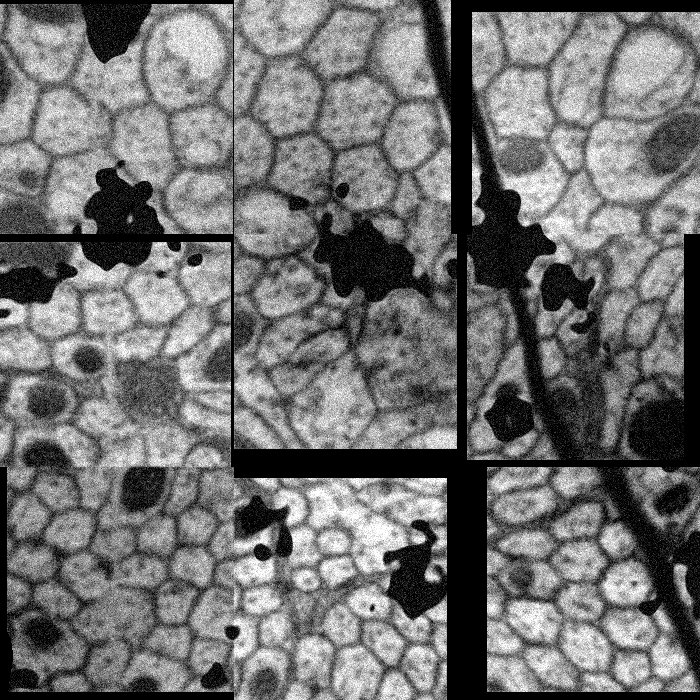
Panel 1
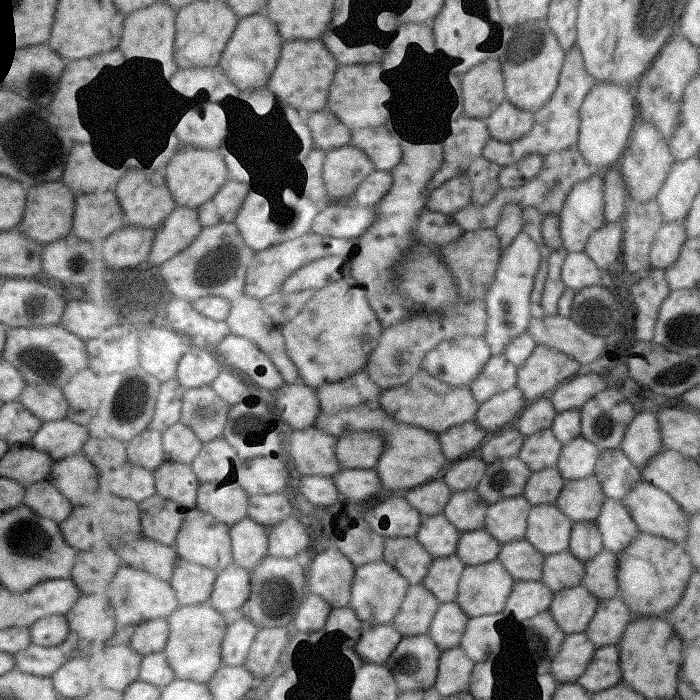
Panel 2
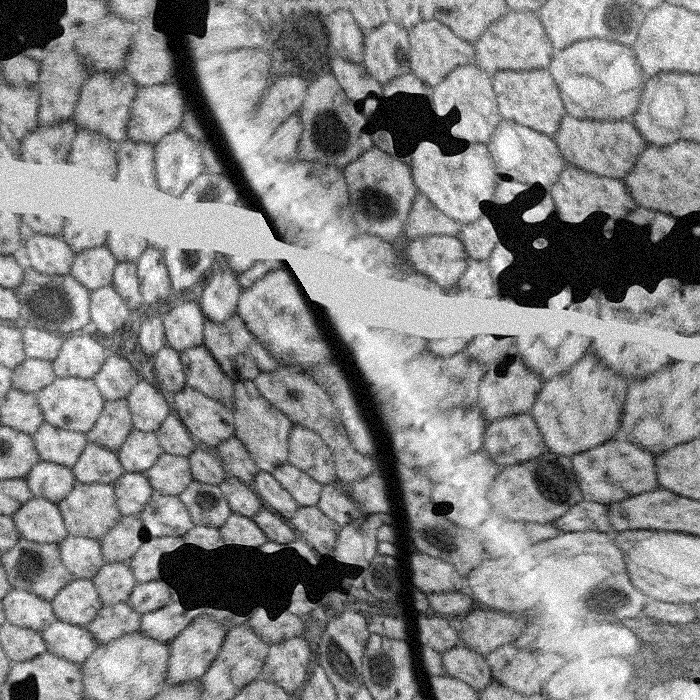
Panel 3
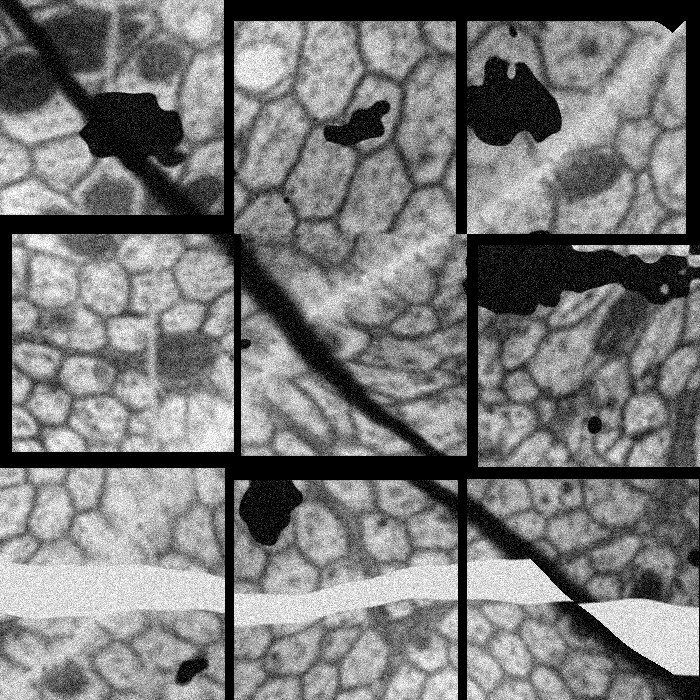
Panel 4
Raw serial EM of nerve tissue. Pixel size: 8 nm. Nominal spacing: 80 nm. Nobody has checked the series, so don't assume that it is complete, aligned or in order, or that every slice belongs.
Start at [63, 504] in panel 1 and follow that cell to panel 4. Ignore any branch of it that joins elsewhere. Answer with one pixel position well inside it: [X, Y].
[86, 482]

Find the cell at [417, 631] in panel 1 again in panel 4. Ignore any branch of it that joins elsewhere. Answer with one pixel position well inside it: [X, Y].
[511, 652]

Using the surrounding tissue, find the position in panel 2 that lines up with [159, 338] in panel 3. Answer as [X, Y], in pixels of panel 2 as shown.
[324, 482]

